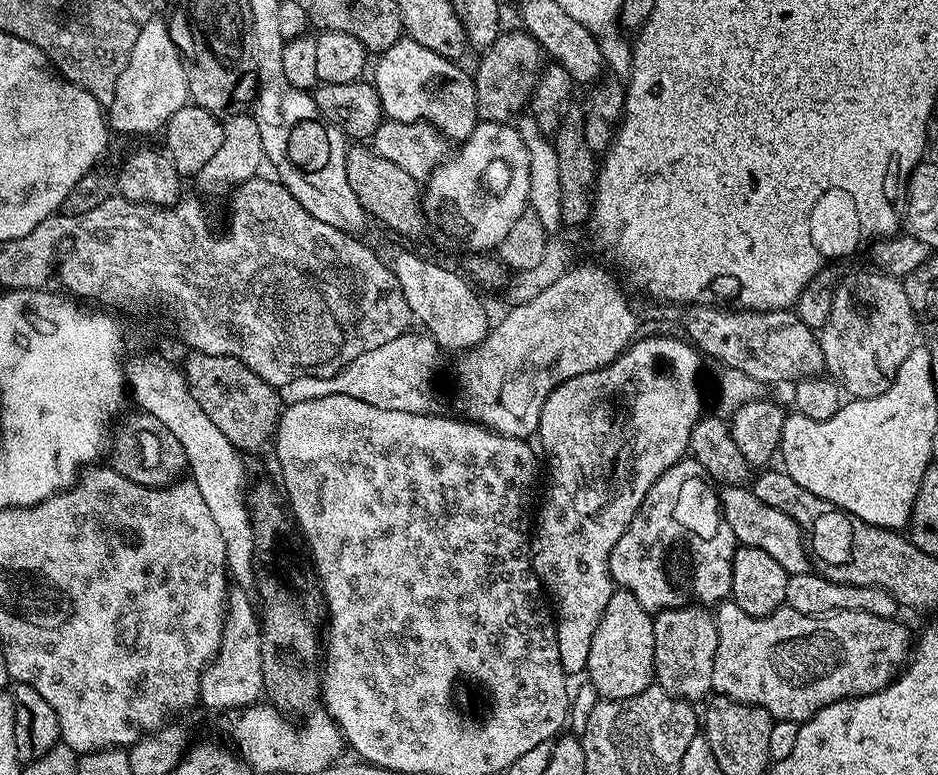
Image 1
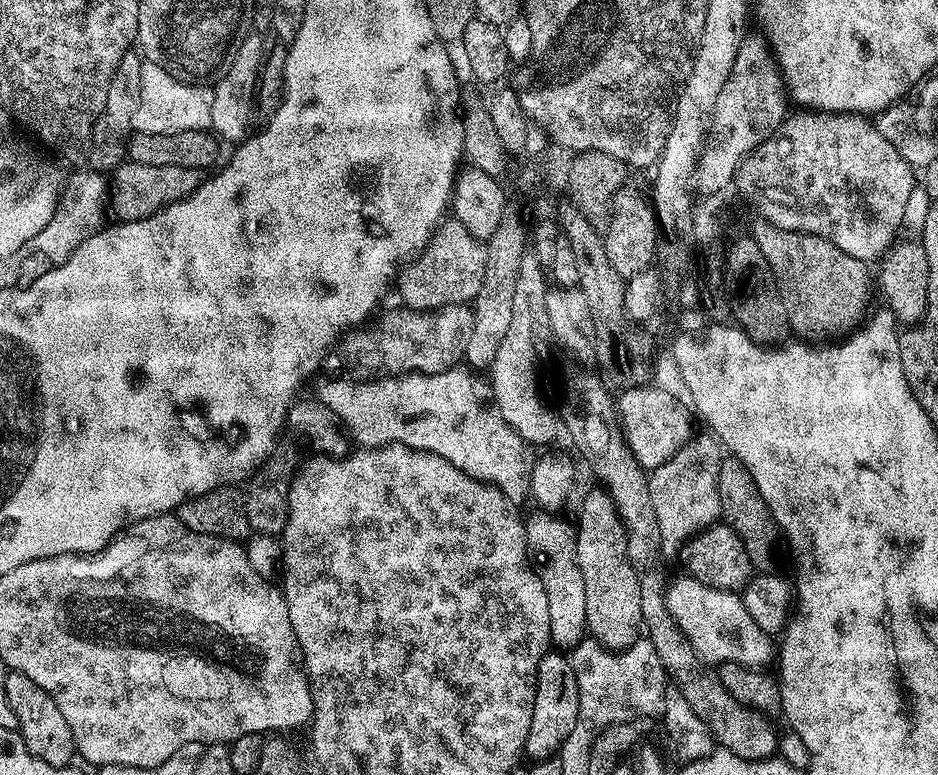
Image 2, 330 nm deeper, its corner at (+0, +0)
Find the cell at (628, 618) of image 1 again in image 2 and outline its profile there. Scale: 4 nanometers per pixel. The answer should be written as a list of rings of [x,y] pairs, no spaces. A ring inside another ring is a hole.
[[[603,490],[588,492],[580,504],[576,529],[576,561],[586,586],[587,635],[609,652],[620,652],[641,639],[642,601],[638,590],[638,574],[630,566],[626,554],[626,534],[614,502]]]

